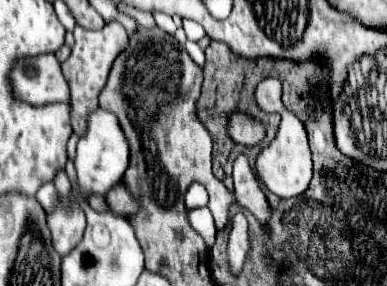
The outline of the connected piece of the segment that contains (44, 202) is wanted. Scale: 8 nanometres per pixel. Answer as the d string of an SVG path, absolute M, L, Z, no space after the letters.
M45 183L45 185L37 191L35 199L41 203L43 209L49 209L49 207L53 205L53 197L55 197L55 193L57 193L55 185L53 185L53 183Z

